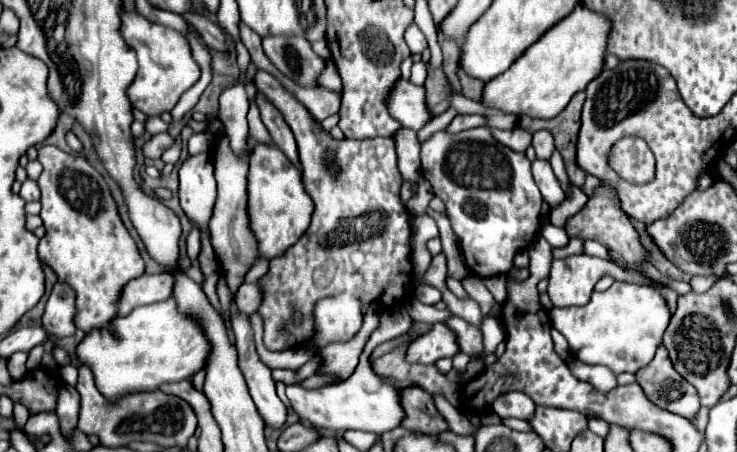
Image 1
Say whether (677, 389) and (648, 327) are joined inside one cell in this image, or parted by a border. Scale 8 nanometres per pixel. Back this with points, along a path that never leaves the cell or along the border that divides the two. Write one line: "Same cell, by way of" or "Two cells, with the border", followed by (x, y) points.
Two cells, with the border (636, 374), (637, 371), (640, 371), (643, 367), (645, 367), (645, 365), (648, 365), (655, 358), (657, 349), (660, 348), (660, 346), (662, 346)

